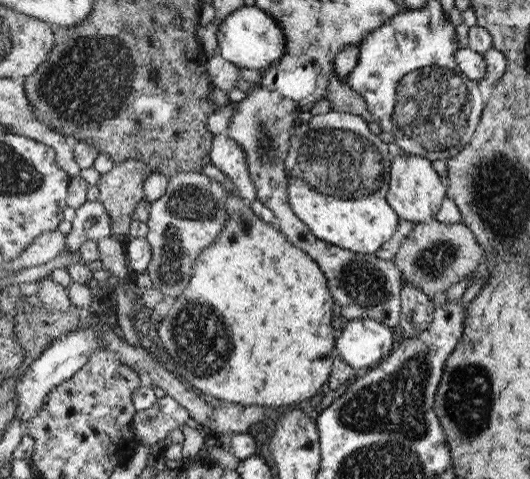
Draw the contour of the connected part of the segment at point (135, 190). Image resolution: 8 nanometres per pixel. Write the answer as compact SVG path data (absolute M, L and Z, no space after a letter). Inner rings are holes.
M132 159L119 162L113 171L102 174L98 200L105 204L113 219L115 236L130 235L134 215L145 199L145 184L151 175L150 164Z

